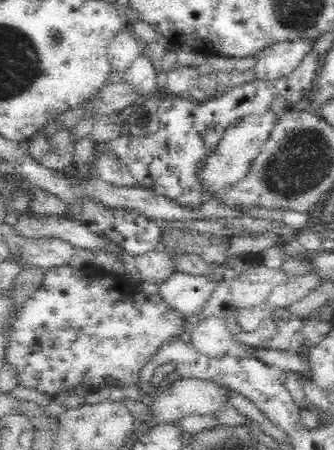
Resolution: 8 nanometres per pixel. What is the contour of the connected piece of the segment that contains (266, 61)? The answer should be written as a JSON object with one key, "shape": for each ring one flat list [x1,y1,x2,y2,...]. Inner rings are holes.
{"shape":[[305,40,298,42,280,42,272,45,258,53,253,76,249,75,249,69,242,70,242,78,260,80,278,80,280,77,288,76,296,70,305,58,306,54,315,48]]}

